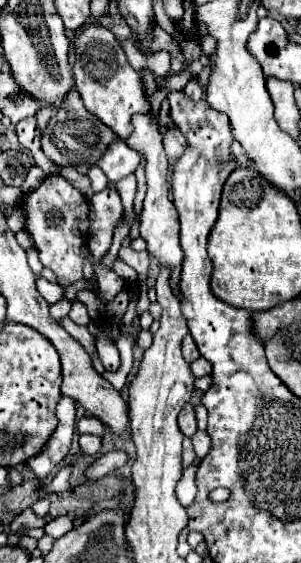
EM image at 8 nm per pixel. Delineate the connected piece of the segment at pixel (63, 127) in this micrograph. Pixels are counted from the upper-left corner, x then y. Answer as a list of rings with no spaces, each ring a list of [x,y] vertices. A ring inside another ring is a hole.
[[[72,90],[72,94],[68,96],[68,102],[64,102],[64,106],[58,110],[58,114],[54,114],[48,122],[48,128],[44,130],[44,136],[42,136],[42,150],[46,156],[50,156],[50,160],[54,160],[58,166],[74,166],[76,172],[80,174],[88,174],[90,166],[94,166],[104,150],[108,150],[108,146],[118,140],[118,136],[108,130],[108,126],[104,126],[94,114],[90,114],[82,100],[80,100],[80,94],[76,90]],[[48,138],[52,142],[52,150],[48,152]]]

